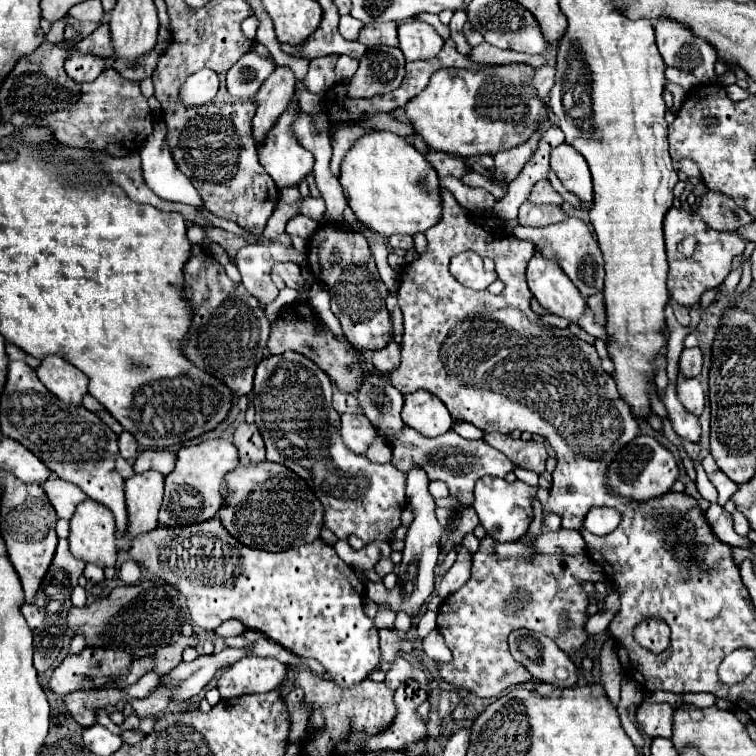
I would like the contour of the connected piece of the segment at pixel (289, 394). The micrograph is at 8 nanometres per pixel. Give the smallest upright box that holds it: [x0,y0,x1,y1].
[253,351,407,543]

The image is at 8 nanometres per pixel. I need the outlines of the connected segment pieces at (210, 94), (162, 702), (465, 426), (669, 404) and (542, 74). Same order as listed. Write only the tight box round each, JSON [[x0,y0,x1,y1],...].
[[181,68,218,105],[131,685,171,719],[453,423,483,439],[663,385,701,443],[533,65,555,103]]

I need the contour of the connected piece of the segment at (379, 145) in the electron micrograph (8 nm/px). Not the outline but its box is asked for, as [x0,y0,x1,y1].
[339,131,441,237]

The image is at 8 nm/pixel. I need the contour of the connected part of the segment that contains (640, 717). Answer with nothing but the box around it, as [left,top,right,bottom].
[635,703,673,739]

